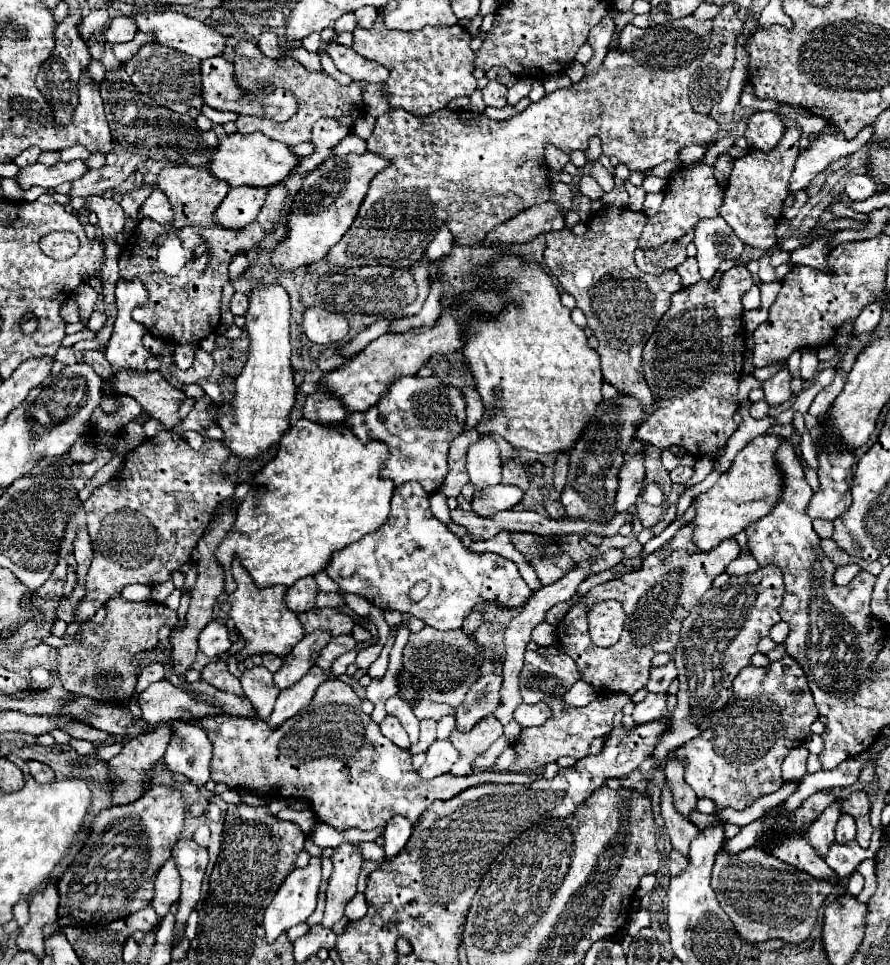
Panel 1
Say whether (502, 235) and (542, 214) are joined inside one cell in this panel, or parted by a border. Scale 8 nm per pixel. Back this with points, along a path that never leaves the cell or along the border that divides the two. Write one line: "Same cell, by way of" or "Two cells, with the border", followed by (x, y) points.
Same cell, by way of (521, 224)

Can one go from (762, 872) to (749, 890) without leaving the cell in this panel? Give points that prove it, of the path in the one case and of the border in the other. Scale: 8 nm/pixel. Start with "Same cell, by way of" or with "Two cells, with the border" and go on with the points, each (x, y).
Same cell, by way of (752, 878)

